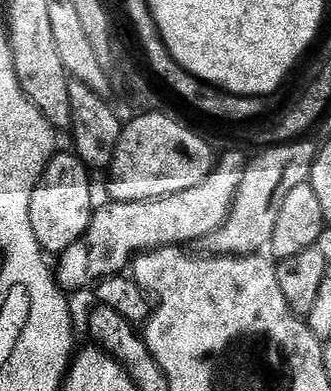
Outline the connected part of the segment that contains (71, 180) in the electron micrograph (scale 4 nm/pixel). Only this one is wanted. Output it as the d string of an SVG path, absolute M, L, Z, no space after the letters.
M55 154L46 166L42 180L32 193L30 202L32 233L36 233L36 241L40 241L42 250L46 253L64 252L68 249L68 245L80 241L80 237L84 237L96 210L94 191L90 188L91 172L77 154L69 154Z

